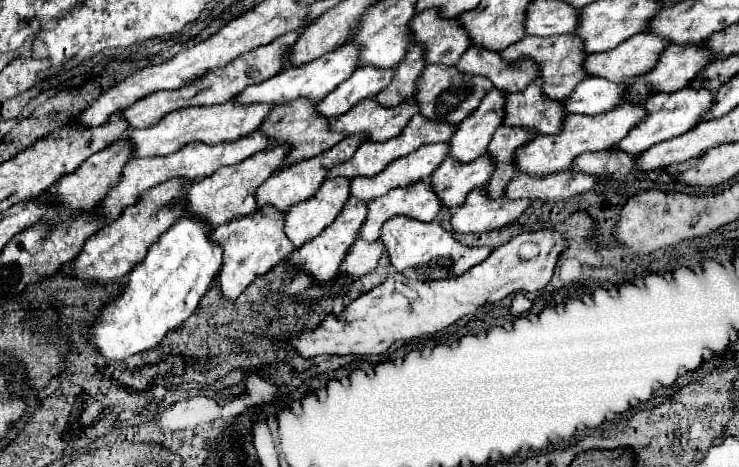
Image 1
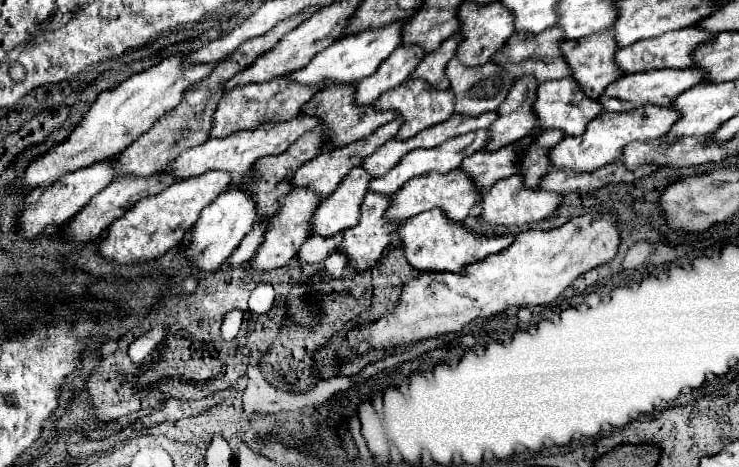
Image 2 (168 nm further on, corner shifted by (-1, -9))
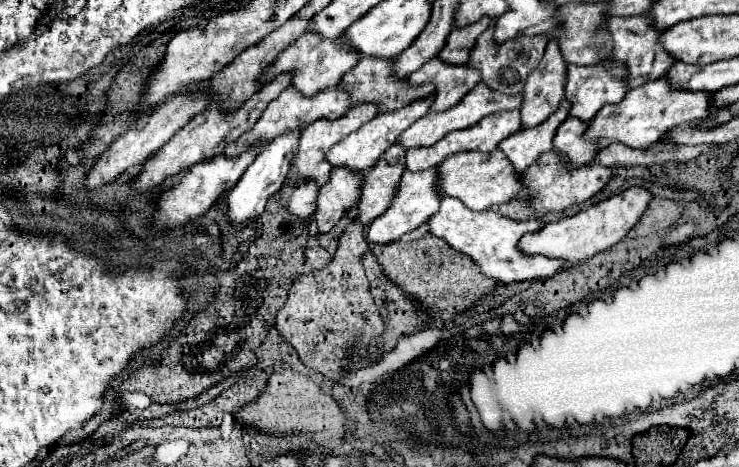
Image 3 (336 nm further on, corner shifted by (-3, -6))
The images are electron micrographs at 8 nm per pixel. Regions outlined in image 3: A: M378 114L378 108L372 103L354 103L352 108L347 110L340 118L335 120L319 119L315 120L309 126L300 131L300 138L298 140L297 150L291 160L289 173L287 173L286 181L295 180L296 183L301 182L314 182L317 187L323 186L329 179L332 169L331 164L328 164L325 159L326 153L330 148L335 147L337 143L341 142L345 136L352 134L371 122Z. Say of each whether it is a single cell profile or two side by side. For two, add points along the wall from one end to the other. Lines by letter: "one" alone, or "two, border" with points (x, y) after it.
A: one

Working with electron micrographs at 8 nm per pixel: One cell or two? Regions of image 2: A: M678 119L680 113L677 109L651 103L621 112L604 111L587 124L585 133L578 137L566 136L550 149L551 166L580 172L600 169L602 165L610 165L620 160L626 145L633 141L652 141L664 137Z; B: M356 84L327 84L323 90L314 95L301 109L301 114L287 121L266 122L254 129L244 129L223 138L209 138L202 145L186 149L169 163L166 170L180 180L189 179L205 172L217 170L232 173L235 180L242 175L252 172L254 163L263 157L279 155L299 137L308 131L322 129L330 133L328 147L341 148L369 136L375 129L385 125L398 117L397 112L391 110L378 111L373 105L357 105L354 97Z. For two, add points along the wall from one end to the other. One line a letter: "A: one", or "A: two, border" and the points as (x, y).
A: one
B: two, border (301, 114), (311, 113), (316, 115), (320, 119), (320, 128)

